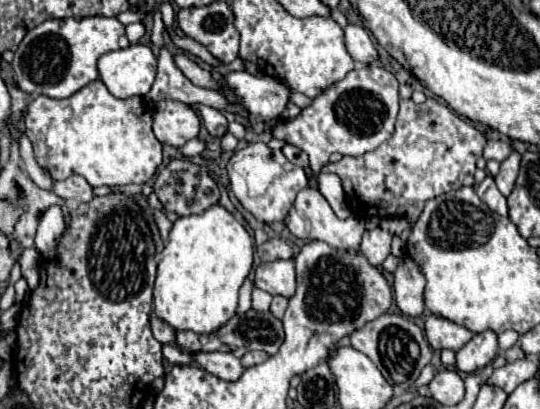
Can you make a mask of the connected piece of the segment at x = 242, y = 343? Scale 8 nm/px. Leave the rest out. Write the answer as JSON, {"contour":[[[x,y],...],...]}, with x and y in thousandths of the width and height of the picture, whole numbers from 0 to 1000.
{"contour":[[[463,753],[456,763],[456,773],[444,773],[444,782],[441,782],[441,768],[437,768],[433,778],[426,778],[419,787],[419,797],[411,797],[411,807],[400,807],[396,817],[359,817],[356,807],[337,807],[337,812],[330,812],[330,831],[326,836],[330,836],[330,851],[337,861],[370,861],[370,856],[396,861],[396,856],[404,856],[404,861],[430,861],[433,870],[444,875],[452,861],[459,861],[467,851],[470,856],[489,856],[496,866],[507,866],[515,856],[515,846],[522,841],[526,822],[522,826],[507,822],[500,831],[500,812],[526,812],[522,807],[522,787],[515,778],[507,778],[507,768],[496,763],[496,758],[493,763],[478,763],[478,758]]]}

